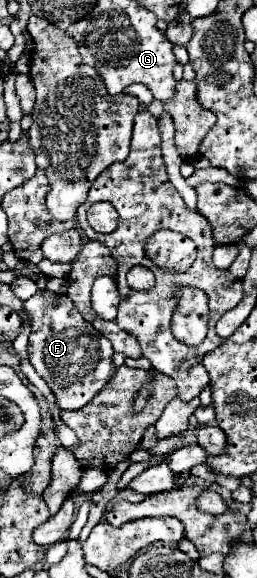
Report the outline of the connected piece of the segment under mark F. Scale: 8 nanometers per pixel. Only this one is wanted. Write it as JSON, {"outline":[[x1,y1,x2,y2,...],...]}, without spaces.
{"outline":[[40,290,32,298,26,300,28,306,28,316,32,320,30,326,30,344,28,344,28,358,36,372,46,380,50,390,56,396,56,404,62,410,78,410,84,404,88,404,104,386,106,382,114,376,114,362,112,362,112,344,108,338,104,338,90,322,82,318,82,314,70,304,70,298,66,294,54,294,50,290]]}

